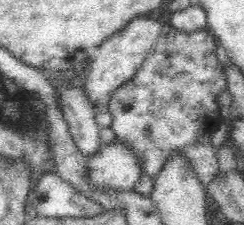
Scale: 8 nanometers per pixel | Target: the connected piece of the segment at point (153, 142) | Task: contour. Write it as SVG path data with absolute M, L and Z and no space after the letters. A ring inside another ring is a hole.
M165 22L141 68L117 88L107 104L115 137L123 137L135 147L143 161L143 174L153 180L166 156L175 149L187 153L206 188L218 171L217 150L211 140L217 126L223 124L219 96L228 88L227 73L217 60L217 46L209 30L187 32Z

